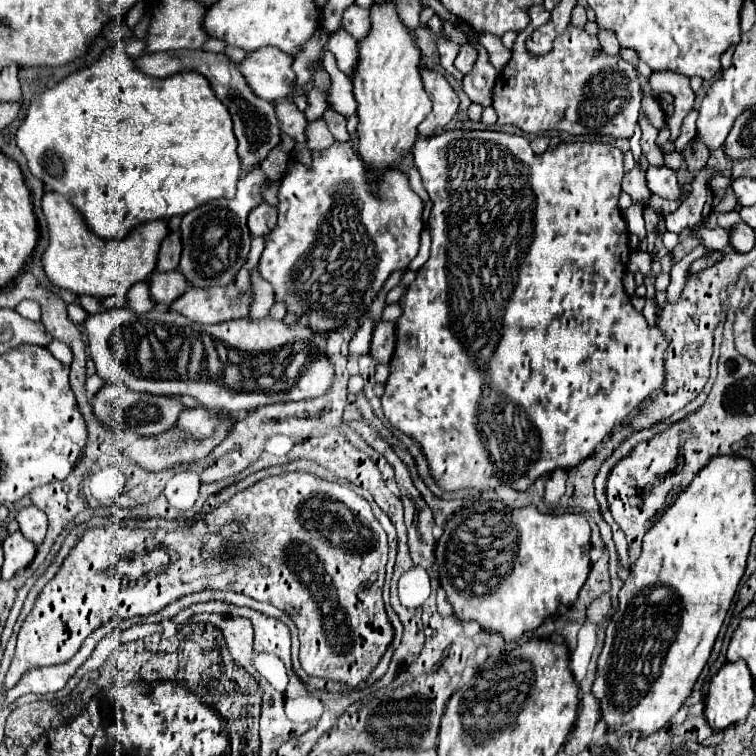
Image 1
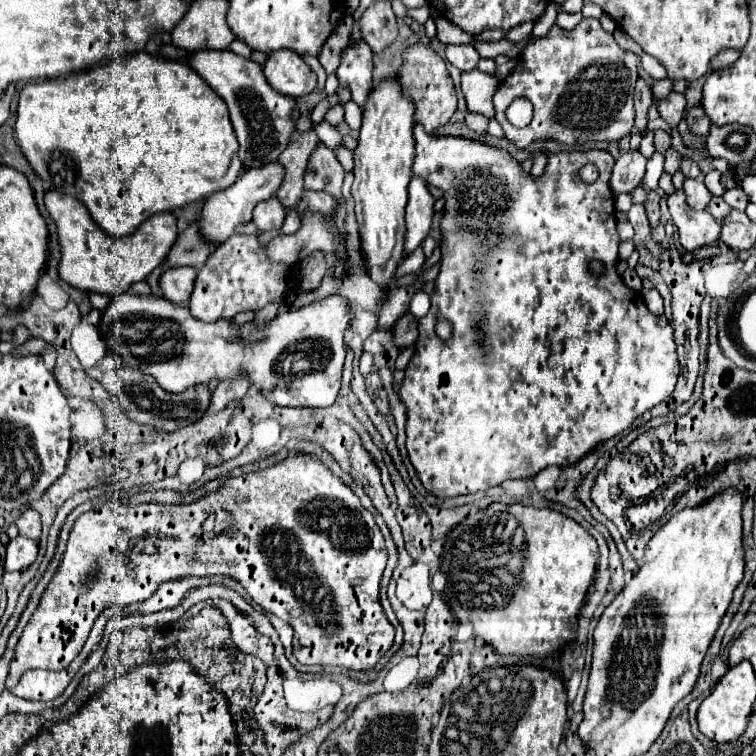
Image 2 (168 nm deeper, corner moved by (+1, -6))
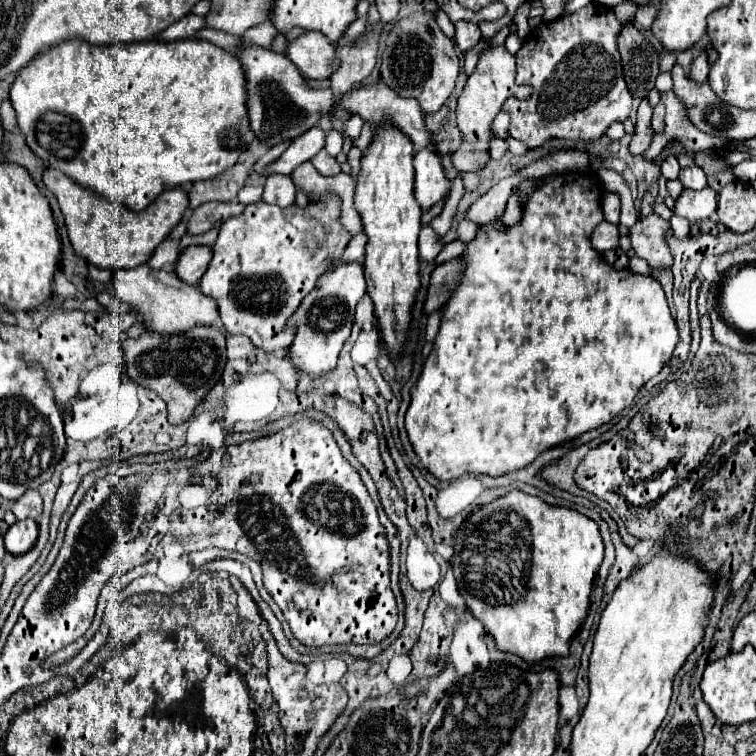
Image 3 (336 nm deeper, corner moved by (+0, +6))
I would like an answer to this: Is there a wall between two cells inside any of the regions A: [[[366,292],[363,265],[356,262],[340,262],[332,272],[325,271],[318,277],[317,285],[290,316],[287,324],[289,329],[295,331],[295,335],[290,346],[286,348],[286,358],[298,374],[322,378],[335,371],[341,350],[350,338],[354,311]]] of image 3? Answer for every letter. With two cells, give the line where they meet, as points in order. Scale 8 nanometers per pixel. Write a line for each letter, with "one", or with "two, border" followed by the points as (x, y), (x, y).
A: one

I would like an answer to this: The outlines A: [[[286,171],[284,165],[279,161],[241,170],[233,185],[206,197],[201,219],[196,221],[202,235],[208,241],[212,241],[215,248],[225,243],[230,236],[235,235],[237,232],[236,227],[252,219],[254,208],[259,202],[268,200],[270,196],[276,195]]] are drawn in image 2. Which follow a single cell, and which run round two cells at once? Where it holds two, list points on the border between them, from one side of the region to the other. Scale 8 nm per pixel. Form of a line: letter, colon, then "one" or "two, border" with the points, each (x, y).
A: one

